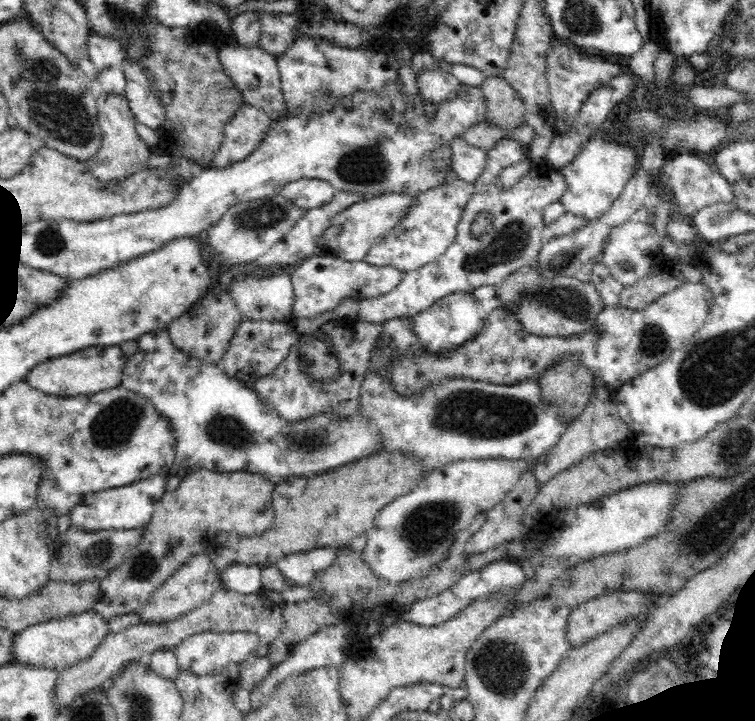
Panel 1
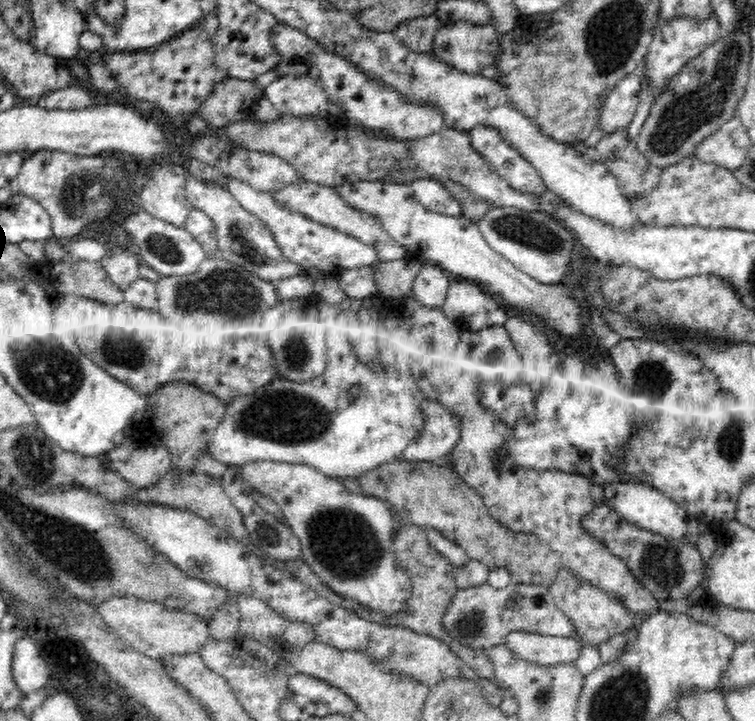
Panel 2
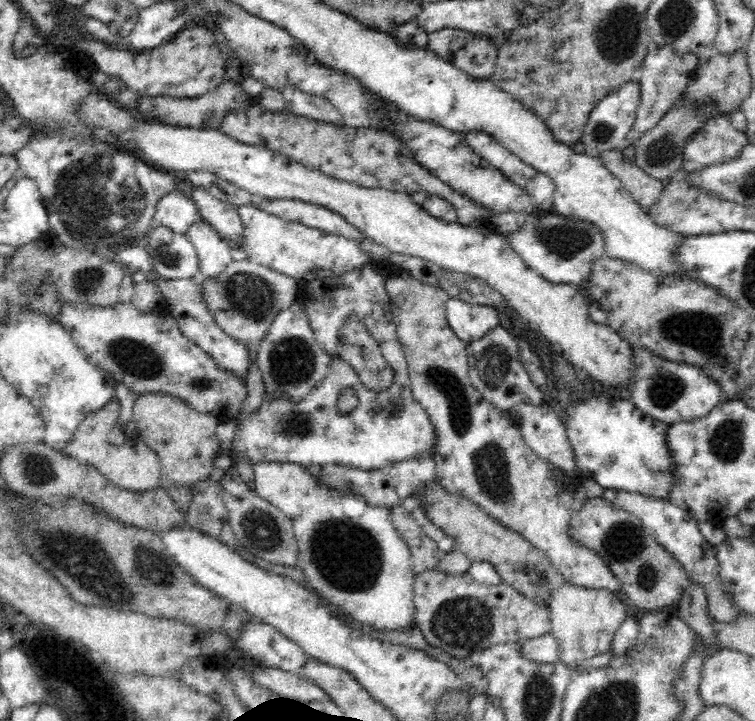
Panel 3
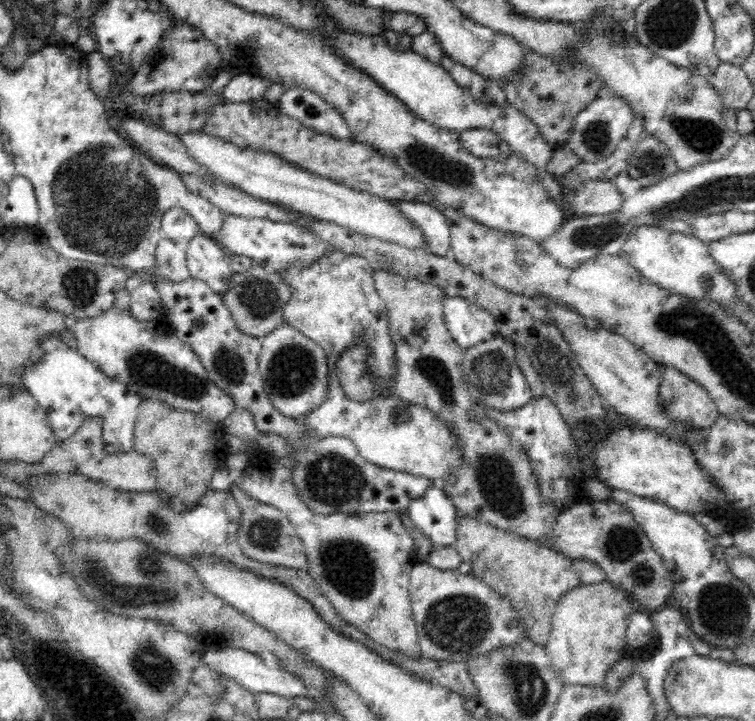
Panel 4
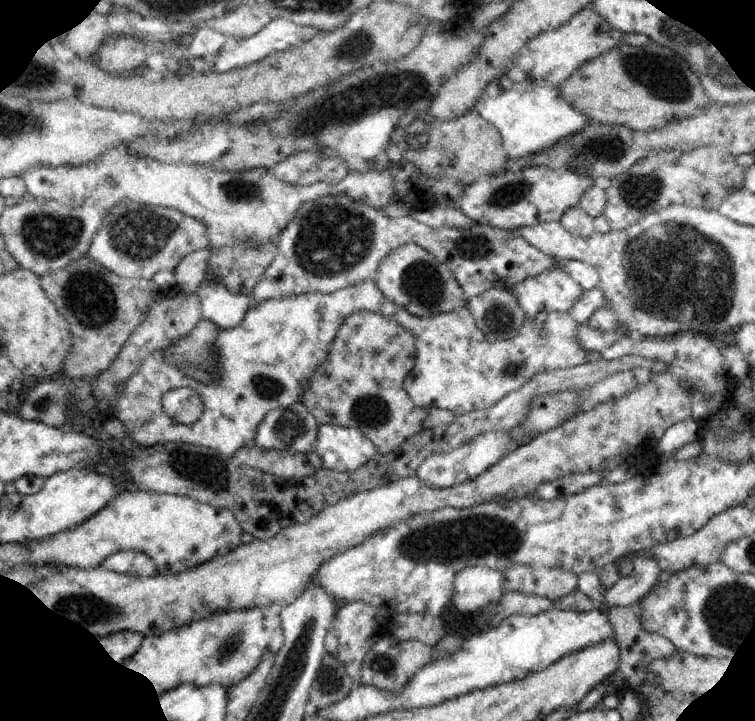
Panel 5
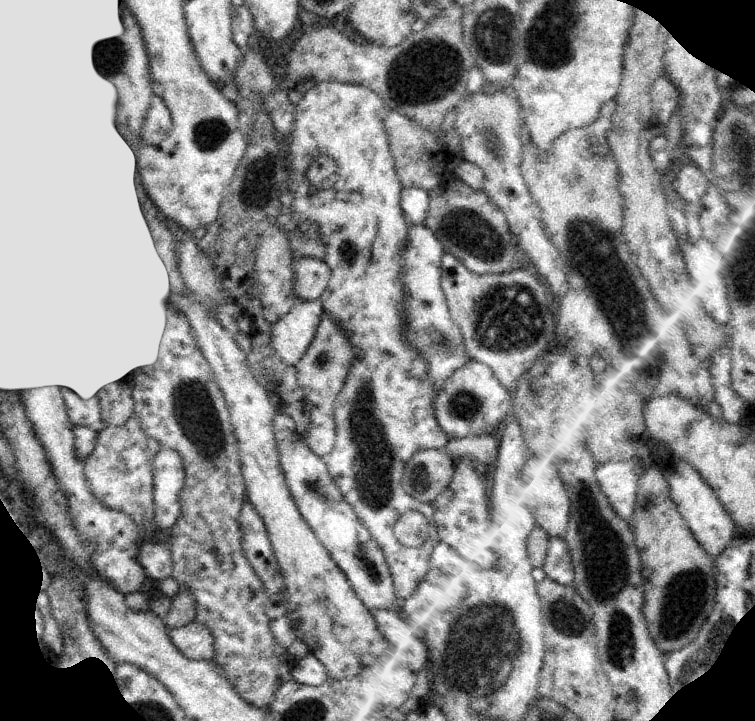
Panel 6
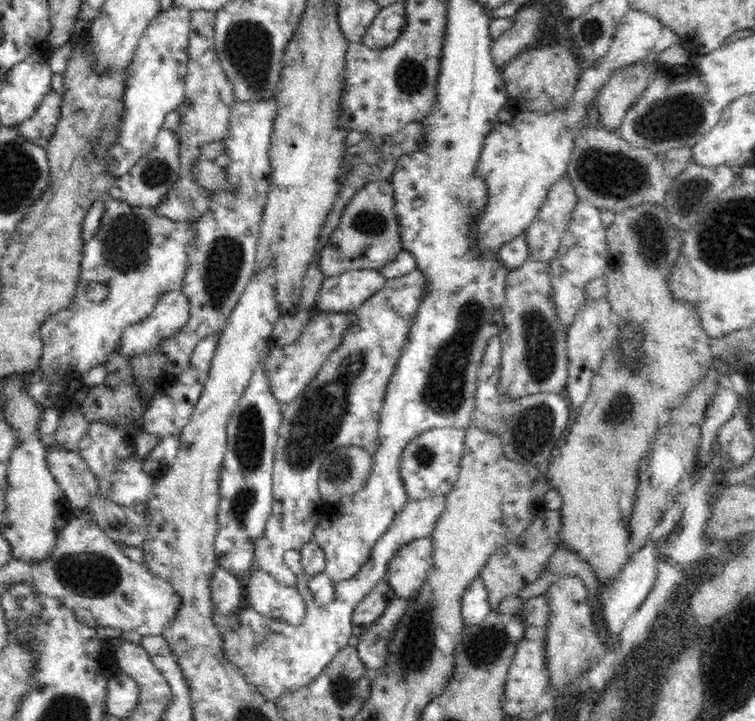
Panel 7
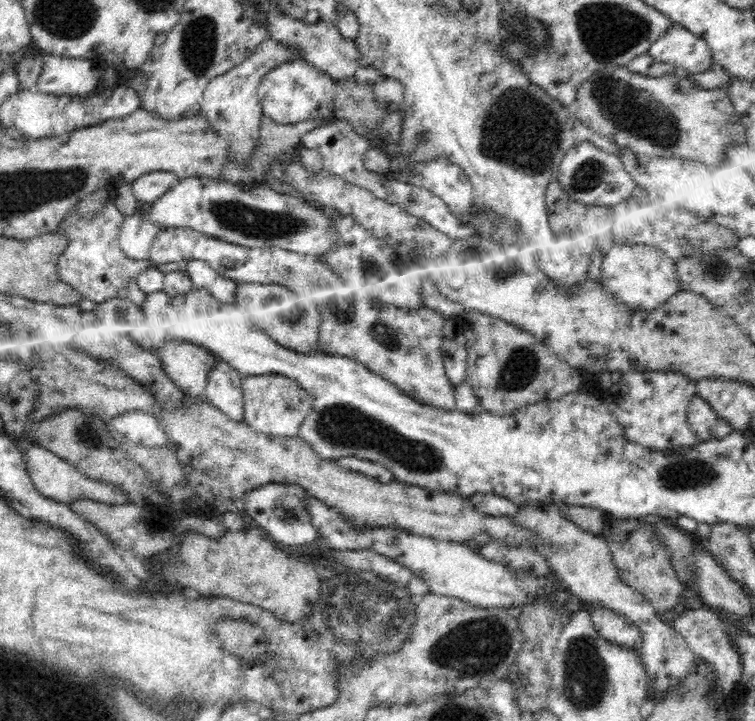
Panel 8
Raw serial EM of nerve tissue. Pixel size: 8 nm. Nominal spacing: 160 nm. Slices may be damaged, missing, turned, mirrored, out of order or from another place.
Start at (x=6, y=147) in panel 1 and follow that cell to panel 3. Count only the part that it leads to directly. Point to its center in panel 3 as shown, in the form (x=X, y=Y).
(x=715, y=141)

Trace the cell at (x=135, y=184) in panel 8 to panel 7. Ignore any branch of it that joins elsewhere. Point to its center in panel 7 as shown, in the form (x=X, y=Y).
(x=226, y=595)

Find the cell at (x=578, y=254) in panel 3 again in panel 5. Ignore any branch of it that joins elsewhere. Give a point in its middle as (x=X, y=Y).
(x=276, y=711)

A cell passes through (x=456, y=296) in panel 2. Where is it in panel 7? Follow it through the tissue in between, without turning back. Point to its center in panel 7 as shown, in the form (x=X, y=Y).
(x=341, y=292)

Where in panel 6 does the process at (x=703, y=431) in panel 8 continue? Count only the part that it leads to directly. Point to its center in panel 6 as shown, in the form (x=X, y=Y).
(x=156, y=124)

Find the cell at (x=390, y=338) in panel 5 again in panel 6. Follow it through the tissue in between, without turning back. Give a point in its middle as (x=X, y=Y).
(x=322, y=369)

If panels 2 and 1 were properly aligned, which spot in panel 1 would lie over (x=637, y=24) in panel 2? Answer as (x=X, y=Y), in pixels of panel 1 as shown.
(x=112, y=25)

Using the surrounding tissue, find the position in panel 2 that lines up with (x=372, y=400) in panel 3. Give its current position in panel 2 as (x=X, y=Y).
(x=377, y=401)

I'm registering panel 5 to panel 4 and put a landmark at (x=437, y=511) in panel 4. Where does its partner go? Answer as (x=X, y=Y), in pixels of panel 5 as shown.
(x=227, y=300)

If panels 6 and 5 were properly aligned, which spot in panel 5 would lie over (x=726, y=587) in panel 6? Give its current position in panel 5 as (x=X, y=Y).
(x=624, y=26)

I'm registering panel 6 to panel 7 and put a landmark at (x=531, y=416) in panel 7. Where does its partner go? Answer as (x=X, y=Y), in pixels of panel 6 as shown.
(x=526, y=303)

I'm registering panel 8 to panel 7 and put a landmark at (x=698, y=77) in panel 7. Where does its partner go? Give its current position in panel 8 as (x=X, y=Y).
(x=621, y=714)

